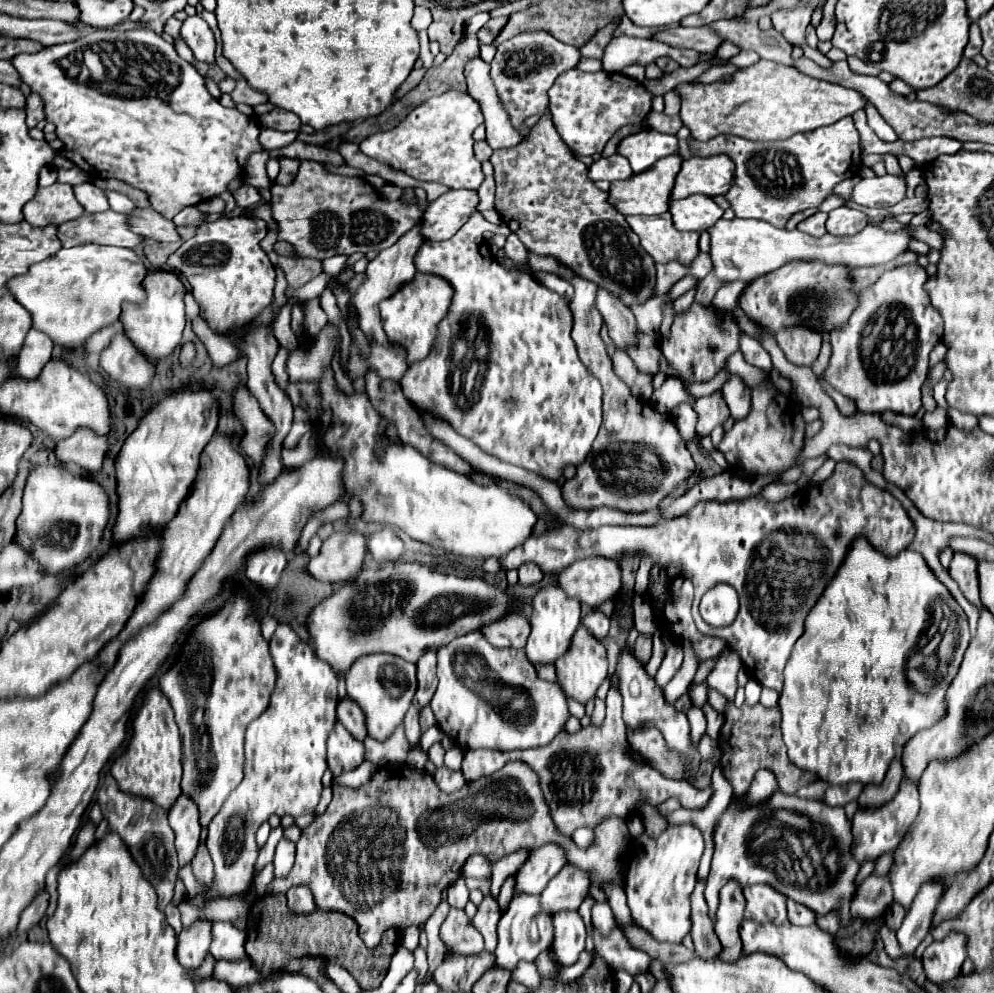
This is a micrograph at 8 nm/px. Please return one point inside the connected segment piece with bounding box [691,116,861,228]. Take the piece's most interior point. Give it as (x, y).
(773, 180)

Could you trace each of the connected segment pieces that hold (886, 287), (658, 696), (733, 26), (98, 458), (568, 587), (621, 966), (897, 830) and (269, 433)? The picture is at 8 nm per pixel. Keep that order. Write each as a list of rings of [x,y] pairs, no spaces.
[[[919,264],[901,266],[885,272],[875,284],[859,292],[859,308],[851,314],[845,328],[831,334],[831,358],[823,378],[843,396],[857,404],[859,412],[869,414],[917,414],[921,408],[921,384],[929,370],[929,352],[943,336],[941,314],[931,306],[923,284],[929,280]]]
[[[627,648],[621,650],[619,660],[617,660],[617,674],[621,678],[621,696],[623,696],[623,718],[625,718],[625,728],[627,732],[639,730],[639,728],[649,728],[655,726],[667,740],[667,744],[675,750],[681,750],[685,754],[691,756],[693,764],[691,766],[699,766],[699,752],[691,750],[689,746],[689,724],[683,712],[677,712],[671,704],[665,702],[665,696],[661,692],[661,688],[655,684],[653,678],[647,676],[645,668],[641,666],[641,662],[635,658],[633,652],[627,652]]]
[[[735,16],[731,20],[721,20],[711,24],[719,36],[725,40],[731,40],[739,44],[743,50],[755,50],[765,60],[775,60],[779,64],[795,66],[797,62],[791,58],[791,48],[781,34],[771,30],[759,30],[755,20],[741,20],[741,16]]]
[[[79,428],[73,436],[57,442],[57,448],[55,448],[55,454],[57,454],[59,462],[65,468],[69,468],[71,472],[81,474],[81,476],[93,476],[93,474],[97,474],[101,470],[101,466],[103,466],[103,458],[107,456],[107,452],[109,452],[109,440],[107,440],[107,436],[99,436],[93,430],[89,430],[89,428]]]
[[[583,558],[561,570],[557,584],[571,598],[597,608],[605,600],[613,600],[621,590],[621,568],[619,562],[609,558]]]
[[[591,930],[591,936],[595,952],[607,962],[613,972],[625,970],[631,976],[647,972],[651,958],[645,952],[631,948],[621,930],[613,930],[609,936],[601,936],[597,930]]]
[[[901,782],[895,798],[879,808],[859,808],[857,814],[853,816],[853,842],[855,842],[853,856],[859,862],[867,862],[879,858],[889,850],[895,850],[901,838],[905,836],[905,830],[909,830],[909,826],[913,824],[917,810],[919,810],[919,794],[913,782]]]
[[[241,386],[235,390],[235,414],[245,426],[241,450],[255,464],[261,464],[265,458],[265,448],[273,440],[275,426],[265,416],[265,412],[259,408],[259,402],[253,398],[253,394],[247,390],[247,386]]]

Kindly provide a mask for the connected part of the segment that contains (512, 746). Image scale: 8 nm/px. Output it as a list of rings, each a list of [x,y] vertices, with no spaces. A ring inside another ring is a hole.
[[[471,632],[465,636],[455,638],[453,642],[441,646],[437,650],[437,676],[439,686],[431,700],[431,710],[437,718],[437,726],[463,750],[527,750],[537,746],[547,746],[561,730],[565,720],[569,718],[567,712],[567,698],[557,684],[545,682],[537,676],[535,668],[529,666],[525,650],[499,650],[493,648],[481,632]],[[503,686],[513,686],[511,690],[519,694],[527,694],[527,702],[517,702],[517,694],[503,694]]]

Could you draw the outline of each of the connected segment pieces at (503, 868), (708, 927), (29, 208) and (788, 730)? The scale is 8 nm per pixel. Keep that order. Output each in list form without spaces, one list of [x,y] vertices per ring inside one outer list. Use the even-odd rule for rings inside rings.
[[[513,852],[509,858],[505,856],[503,860],[499,860],[493,866],[493,882],[491,882],[491,894],[493,894],[493,898],[499,896],[499,888],[503,886],[503,882],[507,880],[509,874],[517,872],[519,864],[523,864],[523,852]]]
[[[697,882],[695,890],[691,894],[691,908],[693,908],[691,936],[695,942],[695,956],[701,960],[713,960],[719,956],[723,946],[721,946],[717,934],[713,932],[713,920],[709,918],[709,908],[707,908],[703,890],[705,890],[705,884]]]
[[[51,184],[47,188],[37,188],[35,198],[23,206],[23,216],[33,226],[63,224],[83,214],[83,206],[75,200],[73,188],[69,184]]]
[[[857,538],[837,576],[833,578],[833,584],[827,586],[817,606],[809,612],[805,632],[797,640],[785,666],[785,686],[779,698],[779,710],[783,714],[781,730],[791,764],[813,772],[819,780],[831,786],[849,782],[861,782],[863,786],[881,784],[891,760],[901,752],[905,742],[909,742],[909,738],[913,738],[919,730],[931,728],[945,714],[948,684],[959,670],[969,638],[965,612],[957,602],[953,602],[949,590],[937,582],[919,552],[903,550],[897,558],[885,558],[881,552],[869,546],[865,538]],[[937,598],[941,598],[957,616],[959,640],[947,672],[947,683],[935,685],[929,695],[917,694],[915,688],[909,688],[905,664],[911,650],[917,646],[919,636],[929,628]],[[919,696],[924,698],[921,704],[917,700]]]

